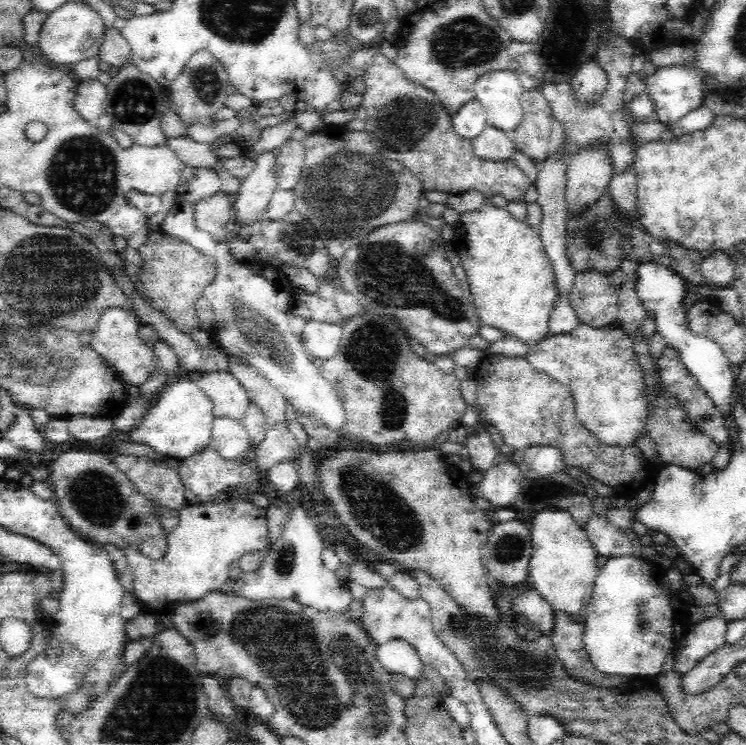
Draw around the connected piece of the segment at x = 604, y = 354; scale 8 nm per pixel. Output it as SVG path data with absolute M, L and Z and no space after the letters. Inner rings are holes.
M578 326L568 334L560 334L554 338L548 338L536 346L528 346L526 362L540 374L548 374L548 378L554 378L556 382L564 384L568 390L572 390L574 406L576 406L576 418L580 418L582 426L596 436L598 442L604 446L616 446L616 448L632 448L642 436L648 436L644 430L648 420L648 402L644 398L644 370L634 358L634 342L632 338L620 328L620 326L608 326L602 330L590 328L590 326Z

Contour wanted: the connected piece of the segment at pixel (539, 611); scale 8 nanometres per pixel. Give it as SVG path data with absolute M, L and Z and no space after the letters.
M526 586L526 590L522 594L518 594L512 610L514 610L514 614L526 616L528 624L536 624L536 628L540 628L544 636L550 636L556 626L554 624L556 610L532 586Z

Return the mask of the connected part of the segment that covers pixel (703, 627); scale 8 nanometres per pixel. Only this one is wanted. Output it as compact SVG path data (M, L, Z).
M720 614L714 618L708 618L698 624L690 624L686 630L686 636L674 650L676 654L676 668L674 672L686 674L698 666L706 656L714 654L718 648L726 644L726 632L728 624Z

